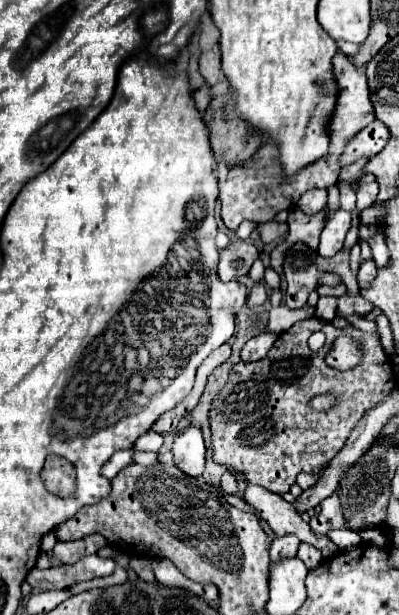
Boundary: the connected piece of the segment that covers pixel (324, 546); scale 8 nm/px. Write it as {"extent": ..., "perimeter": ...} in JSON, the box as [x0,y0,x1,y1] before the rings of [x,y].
{"extent":[243,484,339,558],"perimeter":[[[249,484],[243,492],[243,498],[269,524],[275,536],[295,534],[301,542],[317,546],[325,558],[331,558],[337,554],[339,548],[329,540],[329,536],[313,534],[309,524],[301,518],[301,514],[289,502],[285,502],[279,494],[273,494],[261,486]]]}

